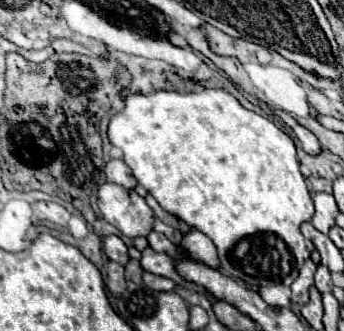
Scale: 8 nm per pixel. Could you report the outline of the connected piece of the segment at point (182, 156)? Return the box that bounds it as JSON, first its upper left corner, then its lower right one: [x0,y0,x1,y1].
[108,90,315,288]

